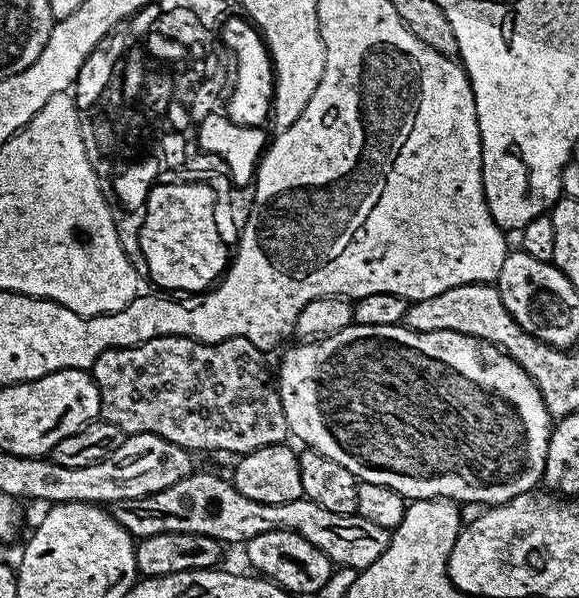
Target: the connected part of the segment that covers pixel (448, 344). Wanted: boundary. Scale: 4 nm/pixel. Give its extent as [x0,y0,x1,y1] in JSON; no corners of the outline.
[278,325,554,505]

